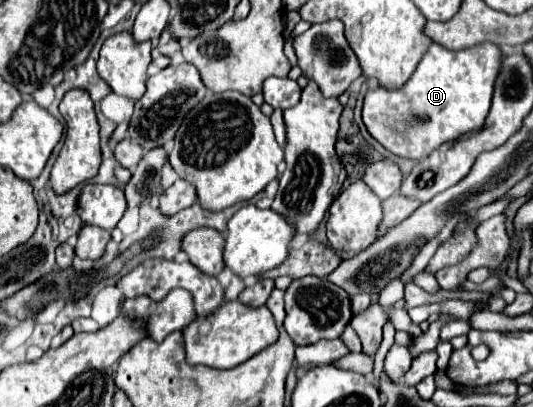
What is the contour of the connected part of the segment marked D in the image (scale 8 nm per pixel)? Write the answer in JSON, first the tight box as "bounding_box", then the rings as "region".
{"bounding_box":[362,43,504,159],"region":[[[432,43],[410,81],[400,89],[370,89],[364,97],[362,119],[368,133],[390,153],[406,159],[424,159],[442,143],[484,125],[490,111],[494,79],[502,69],[504,53],[494,43],[450,51]]]}

